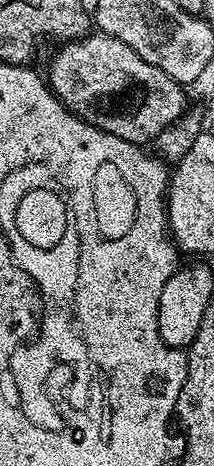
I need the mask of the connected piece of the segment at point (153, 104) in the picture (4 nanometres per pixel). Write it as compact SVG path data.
M97 30L58 48L61 49L49 64L47 84L69 111L91 126L145 146L157 137L159 130L171 126L185 113L186 89L158 66L145 62L119 38Z

